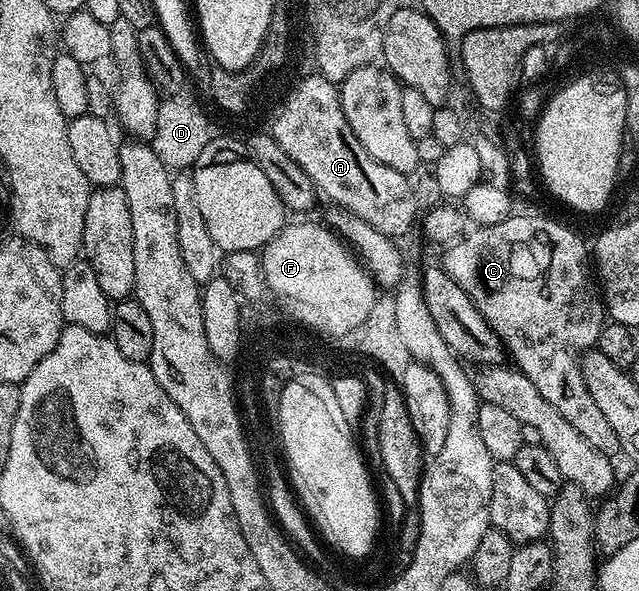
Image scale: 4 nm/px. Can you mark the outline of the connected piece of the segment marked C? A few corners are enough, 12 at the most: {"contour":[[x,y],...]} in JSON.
{"contour":[[512,214],[446,249],[510,363],[606,456],[575,348],[605,305],[571,228]]}

